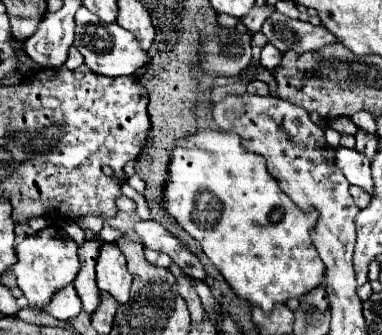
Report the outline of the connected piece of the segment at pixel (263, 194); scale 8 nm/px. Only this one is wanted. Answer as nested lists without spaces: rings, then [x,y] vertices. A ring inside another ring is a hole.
[[[198,128],[194,134],[182,138],[182,144],[176,144],[170,156],[170,180],[166,180],[164,186],[162,206],[202,244],[202,252],[224,274],[226,282],[240,298],[270,312],[274,302],[300,298],[324,280],[324,264],[310,240],[310,230],[318,220],[318,212],[300,210],[266,172],[262,156],[246,152],[240,142],[238,134],[206,128]]]

